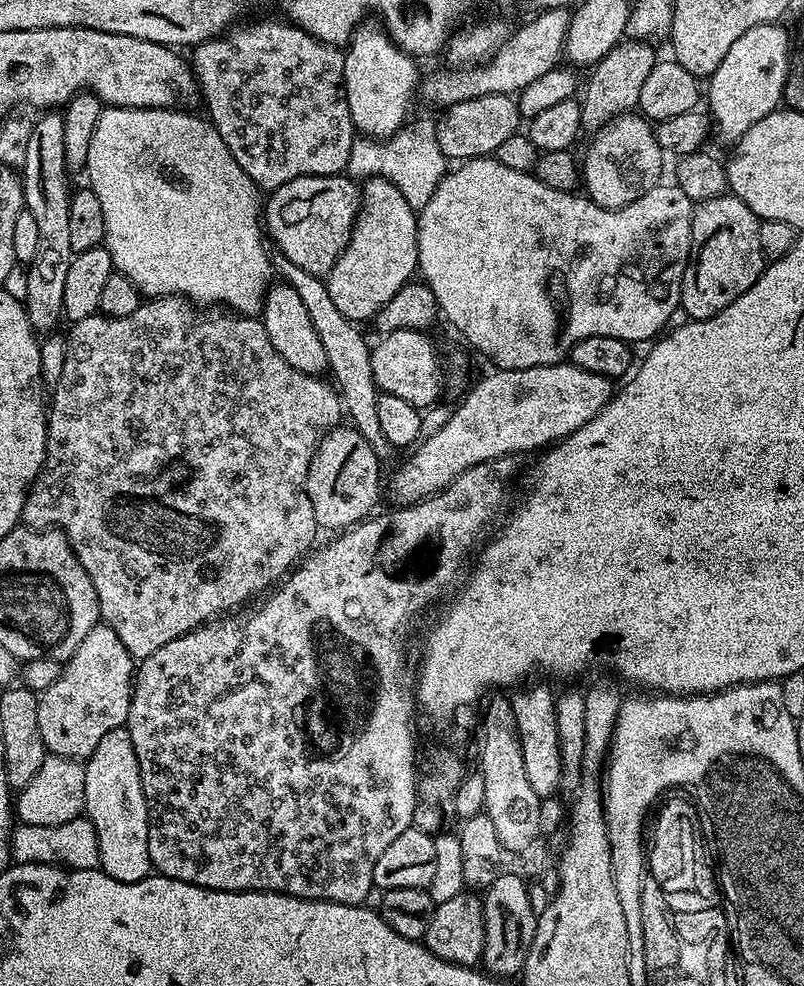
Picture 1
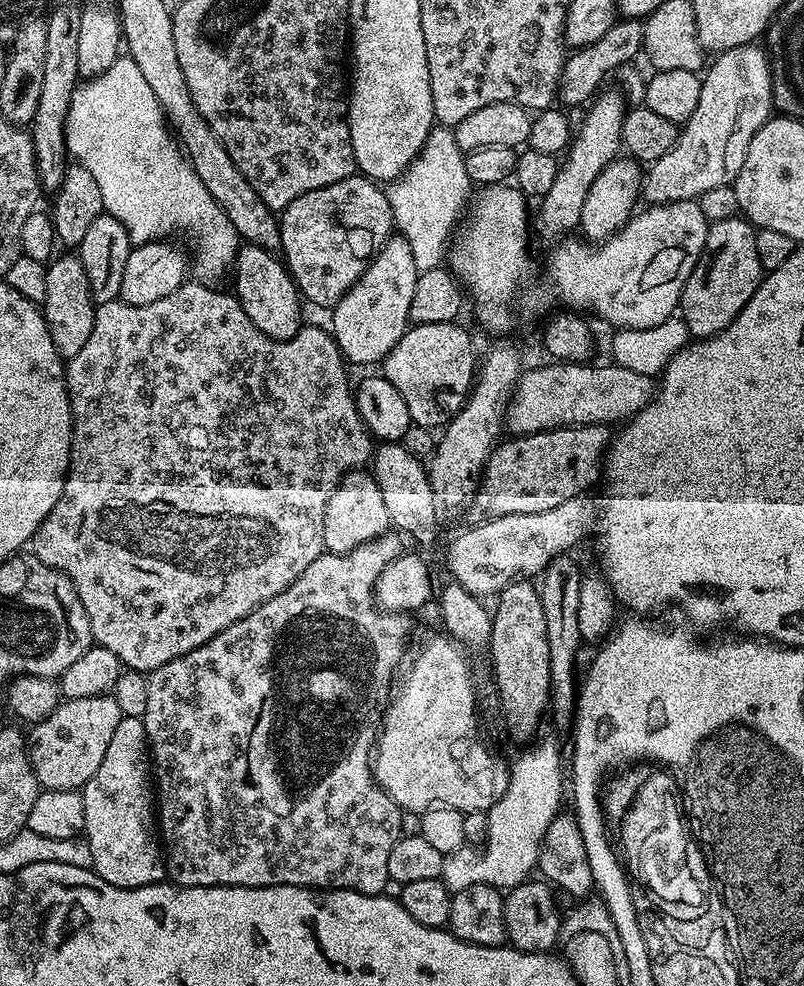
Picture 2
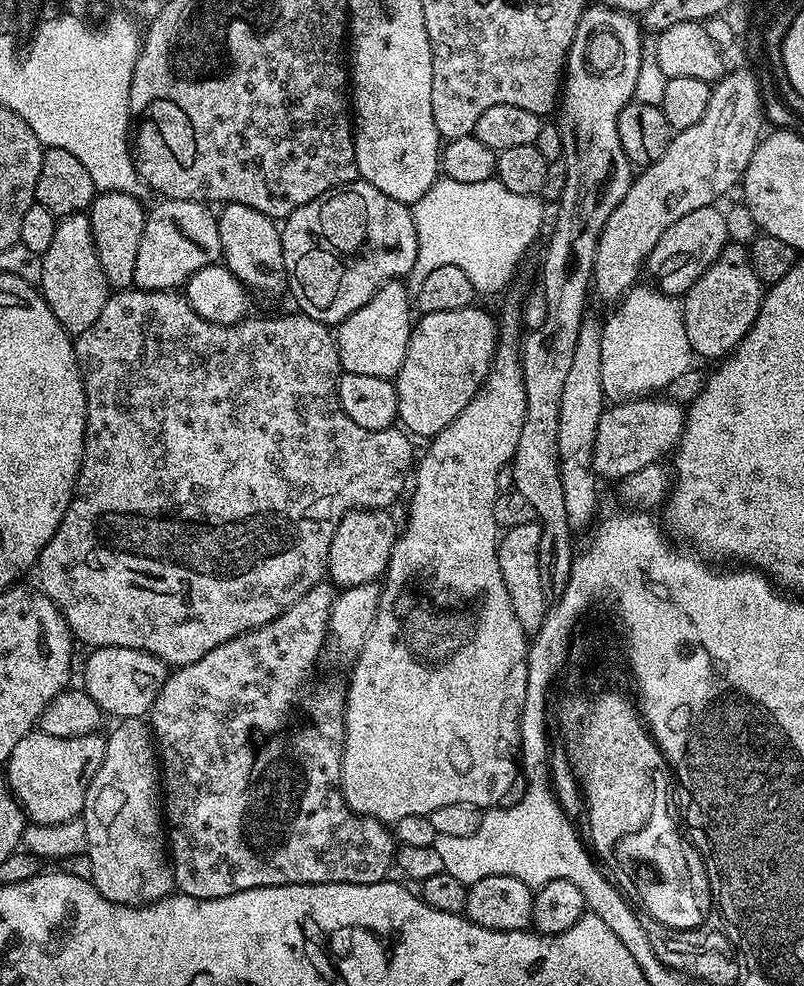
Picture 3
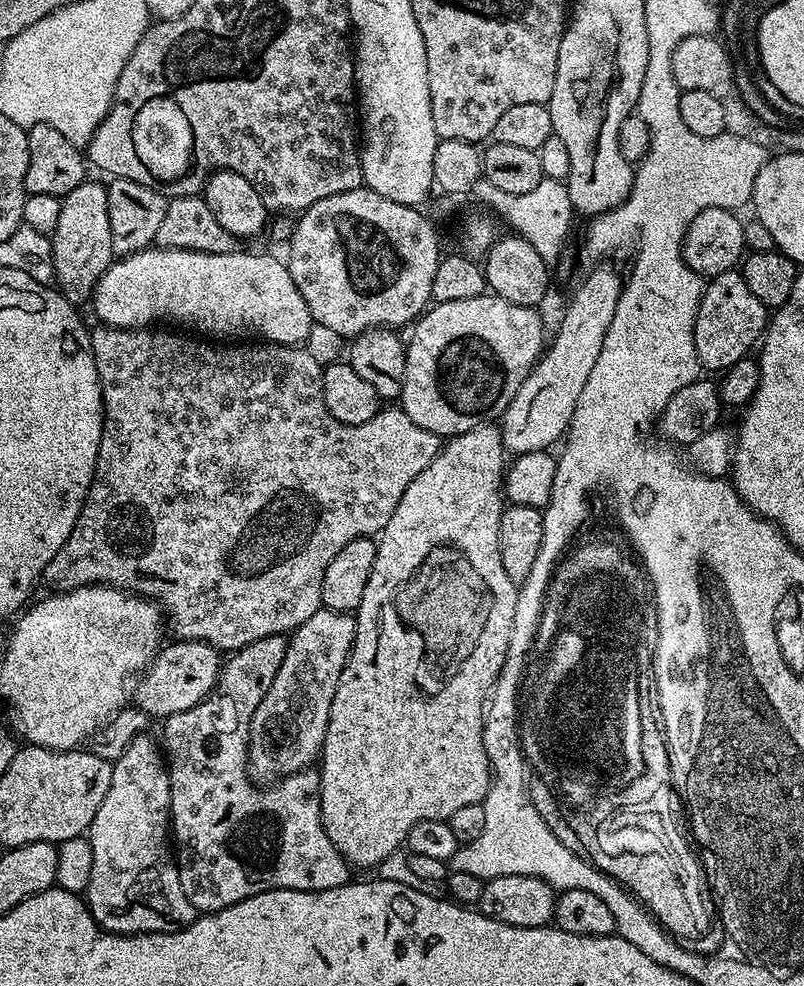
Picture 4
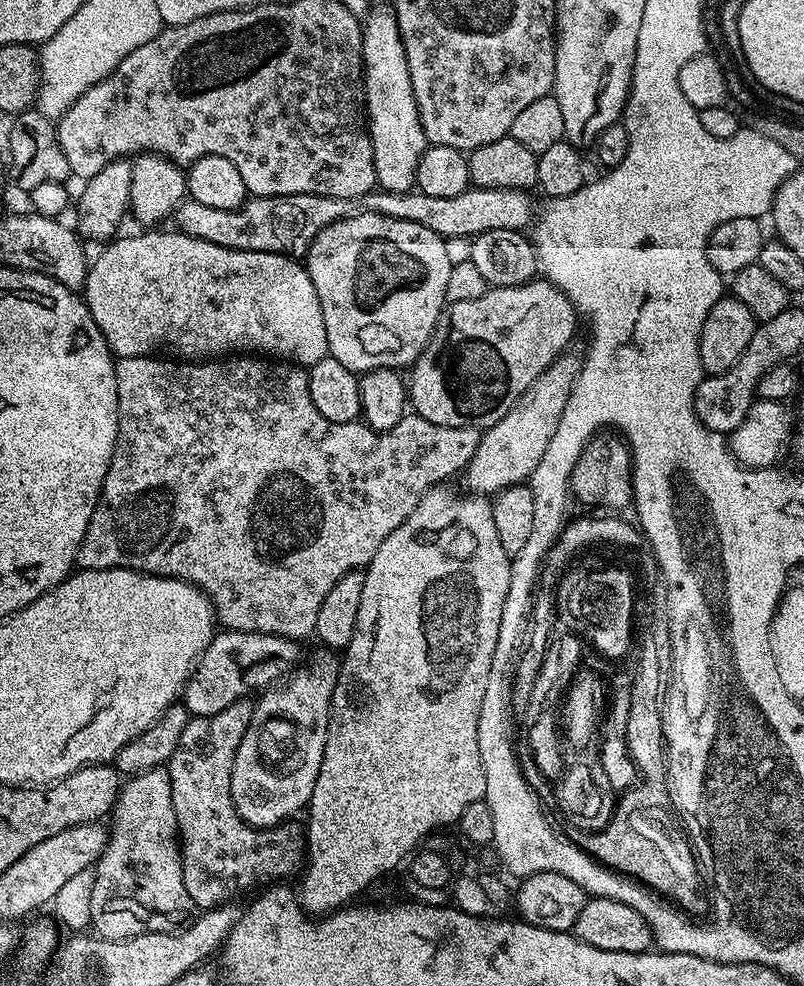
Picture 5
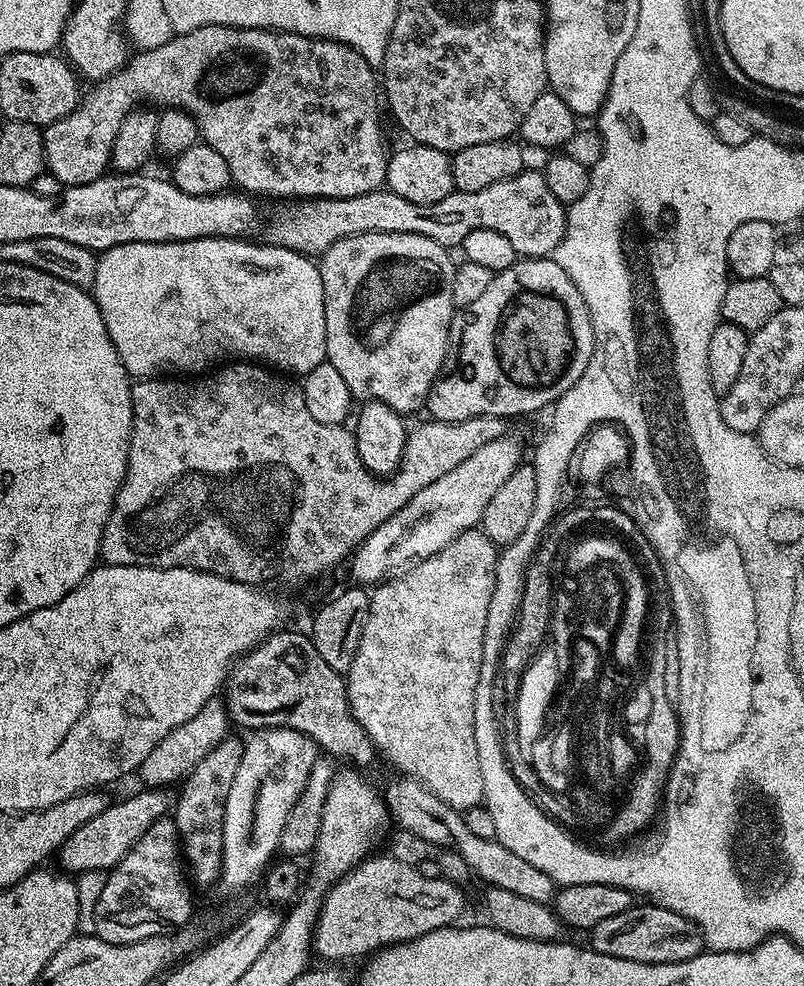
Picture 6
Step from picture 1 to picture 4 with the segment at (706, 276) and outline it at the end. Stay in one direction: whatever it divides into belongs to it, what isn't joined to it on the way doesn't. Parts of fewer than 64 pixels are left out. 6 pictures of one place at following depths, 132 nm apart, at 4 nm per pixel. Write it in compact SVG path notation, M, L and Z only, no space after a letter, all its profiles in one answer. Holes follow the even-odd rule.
M740 270L723 272L711 277L705 283L704 293L698 306L698 314L694 322L694 346L696 356L700 359L701 369L720 374L734 362L745 359L748 352L757 347L770 323L770 310L746 286L744 273Z

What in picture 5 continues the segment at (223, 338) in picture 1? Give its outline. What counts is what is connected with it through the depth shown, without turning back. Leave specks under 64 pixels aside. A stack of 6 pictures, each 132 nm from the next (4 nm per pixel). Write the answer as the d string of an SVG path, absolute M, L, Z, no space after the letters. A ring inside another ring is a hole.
M240 354L235 358L213 358L203 362L177 362L172 358L151 356L126 356L116 360L118 382L118 438L110 462L110 470L100 491L100 503L86 526L86 534L76 555L77 565L85 568L129 568L135 572L147 572L150 576L169 576L184 580L204 592L216 610L216 619L230 632L261 632L285 636L297 642L303 636L311 637L316 631L318 610L326 602L326 594L334 590L338 578L347 572L367 569L369 562L378 554L378 546L418 506L418 502L437 484L451 481L455 472L463 473L478 450L481 429L470 426L438 426L426 422L426 418L406 414L389 432L375 432L363 422L339 424L330 422L318 414L314 398L310 398L308 373L303 367L291 362L273 362L252 354Z

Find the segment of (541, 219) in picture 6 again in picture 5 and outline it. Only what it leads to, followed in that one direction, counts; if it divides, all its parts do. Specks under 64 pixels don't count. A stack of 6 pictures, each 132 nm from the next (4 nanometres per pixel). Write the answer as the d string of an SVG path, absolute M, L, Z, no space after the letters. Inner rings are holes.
M469 187L468 191L458 194L454 198L430 198L430 194L422 194L419 190L411 192L386 192L373 190L367 192L359 200L339 200L329 196L315 196L314 194L290 194L289 196L252 196L244 201L242 206L234 210L214 210L214 206L202 206L202 202L188 198L181 203L174 213L179 231L186 236L196 236L206 242L214 242L214 246L222 246L239 252L273 252L279 256L291 256L293 258L307 257L314 238L326 226L334 221L347 216L355 216L357 212L377 212L386 214L390 218L402 218L410 222L418 222L438 235L451 238L451 236L468 236L475 238L481 232L490 230L514 230L519 232L527 229L534 220L534 208L532 212L532 200L527 191L518 190L490 190L489 188Z

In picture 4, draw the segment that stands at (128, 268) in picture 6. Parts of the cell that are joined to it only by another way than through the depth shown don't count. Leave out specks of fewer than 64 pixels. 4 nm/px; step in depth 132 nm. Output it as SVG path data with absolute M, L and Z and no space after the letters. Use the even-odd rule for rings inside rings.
M153 246L150 248L144 249L142 252L136 252L132 256L126 256L120 259L117 259L115 262L111 264L110 267L107 268L106 271L102 274L102 278L98 282L98 286L96 287L95 292L92 293L92 299L90 301L90 307L96 311L96 316L101 325L107 326L109 328L146 328L152 325L155 325L155 320L173 320L176 324L185 324L188 328L197 328L200 333L208 338L216 338L212 336L244 336L240 338L255 338L260 342L267 342L269 344L294 344L297 346L303 345L305 343L304 339L307 338L308 335L311 334L312 328L314 329L314 321L312 315L310 314L310 310L306 306L306 298L302 298L302 294L298 294L298 286L294 286L294 278L290 274L290 270L288 269L287 263L283 259L275 260L272 256L255 256L252 252L243 252L243 250L237 250L234 252L227 252L226 254L214 254L213 252L192 252L189 248L161 248L159 246Z

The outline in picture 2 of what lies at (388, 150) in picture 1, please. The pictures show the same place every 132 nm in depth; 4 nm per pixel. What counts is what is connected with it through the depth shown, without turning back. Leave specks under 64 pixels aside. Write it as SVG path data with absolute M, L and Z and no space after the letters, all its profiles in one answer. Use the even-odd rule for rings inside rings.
M433 126L424 143L424 149L416 155L414 162L398 177L387 185L388 201L392 207L392 222L395 231L410 242L410 254L414 254L417 273L431 268L439 268L445 263L450 241L466 212L466 205L474 192L472 179L466 174L465 153L460 151L456 133L451 128Z

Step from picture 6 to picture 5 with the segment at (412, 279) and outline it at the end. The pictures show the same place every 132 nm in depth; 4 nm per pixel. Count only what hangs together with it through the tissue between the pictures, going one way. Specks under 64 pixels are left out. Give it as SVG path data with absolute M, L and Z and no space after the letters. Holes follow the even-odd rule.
M359 211L321 230L310 246L306 267L322 306L328 355L357 374L379 368L404 370L415 364L446 307L446 282L450 279L454 256L444 244L447 244L445 237L418 222L390 218L377 212Z

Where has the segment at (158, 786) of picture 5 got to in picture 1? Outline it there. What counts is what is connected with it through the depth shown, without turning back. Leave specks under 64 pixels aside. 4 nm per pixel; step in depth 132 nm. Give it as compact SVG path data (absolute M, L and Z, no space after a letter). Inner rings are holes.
M127 727L115 728L110 730L110 734L102 734L102 742L98 742L98 746L86 758L84 773L83 815L96 831L100 851L99 871L127 884L145 880L153 871L148 849L149 811L146 794L142 790L138 754L135 753L134 742L130 740Z

